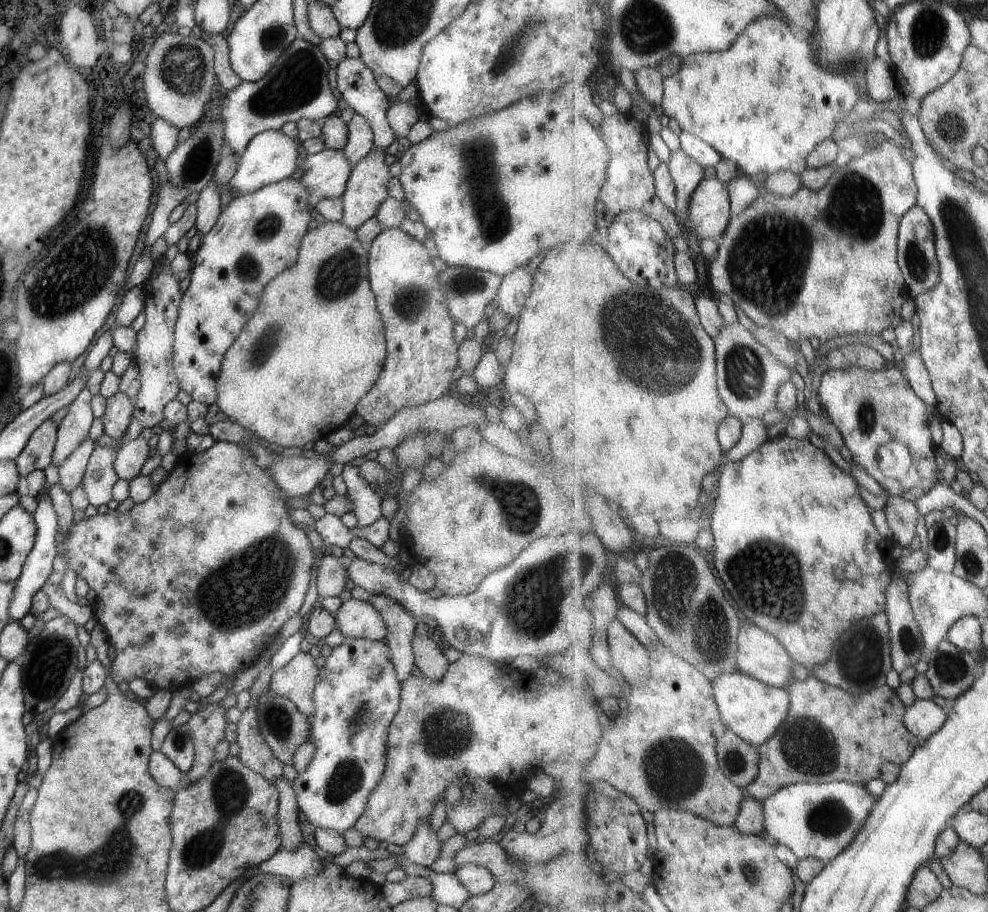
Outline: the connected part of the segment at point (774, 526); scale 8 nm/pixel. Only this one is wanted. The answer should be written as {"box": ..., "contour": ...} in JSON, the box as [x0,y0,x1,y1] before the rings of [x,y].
{"box":[710,434,896,669],"contour":[[[787,434],[774,439],[769,438],[761,448],[743,460],[739,462],[725,460],[725,462],[727,464],[723,464],[717,474],[718,494],[710,520],[715,540],[715,552],[711,557],[717,560],[715,565],[719,570],[721,580],[727,582],[733,600],[737,602],[737,606],[741,606],[741,612],[747,614],[747,621],[760,626],[775,638],[781,638],[781,642],[795,664],[799,663],[809,669],[815,664],[823,664],[825,660],[829,660],[829,652],[833,650],[835,642],[841,640],[841,634],[845,634],[845,630],[851,630],[861,618],[867,618],[867,616],[873,616],[873,614],[886,610],[888,588],[892,584],[895,572],[896,561],[892,557],[895,541],[879,534],[879,530],[873,522],[873,516],[869,512],[871,509],[865,504],[855,478],[851,474],[843,472],[824,450],[815,448],[809,439],[793,440],[793,437]]]}

